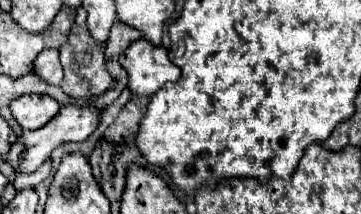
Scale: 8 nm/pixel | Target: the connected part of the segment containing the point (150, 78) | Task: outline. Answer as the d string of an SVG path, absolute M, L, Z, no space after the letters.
M147 38L133 42L119 62L129 74L129 90L133 94L153 96L165 82L181 78L181 68L167 58L167 50L163 46L149 44Z

